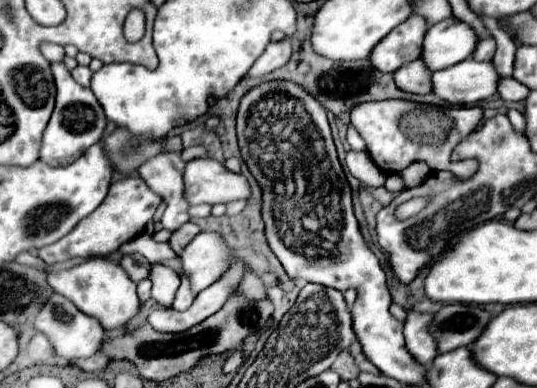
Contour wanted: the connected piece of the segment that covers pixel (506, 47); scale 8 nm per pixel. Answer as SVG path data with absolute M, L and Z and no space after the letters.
M483 19L483 23L497 41L497 51L495 51L495 57L493 57L493 65L497 69L497 73L501 73L501 77L512 77L515 49L517 49L515 43L509 39L509 35L505 31L499 29L497 19Z

